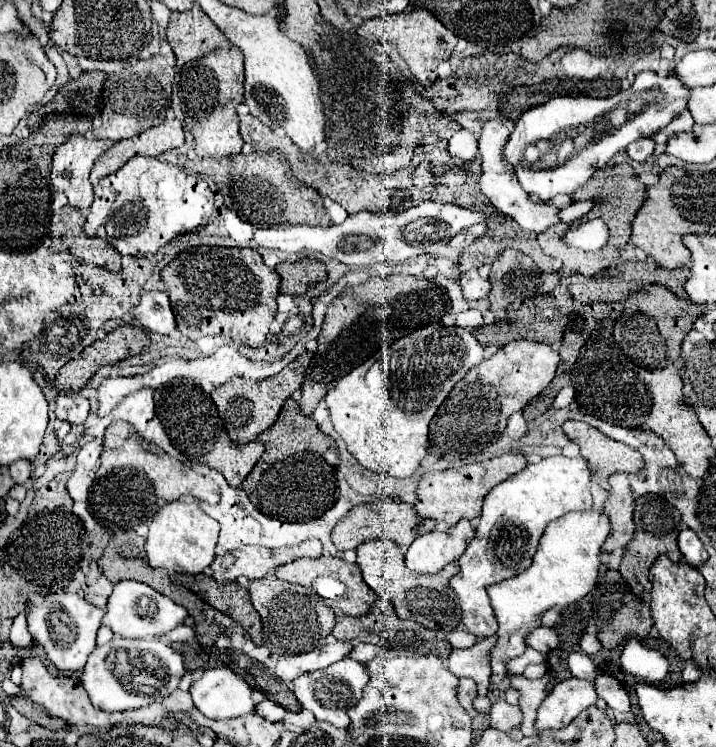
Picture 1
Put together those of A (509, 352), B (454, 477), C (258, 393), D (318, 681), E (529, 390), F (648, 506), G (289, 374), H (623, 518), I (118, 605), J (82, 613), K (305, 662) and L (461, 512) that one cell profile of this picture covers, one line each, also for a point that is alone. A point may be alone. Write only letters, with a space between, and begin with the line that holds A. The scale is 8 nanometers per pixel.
A E
B L
C G
D
F
H
I
J
K

